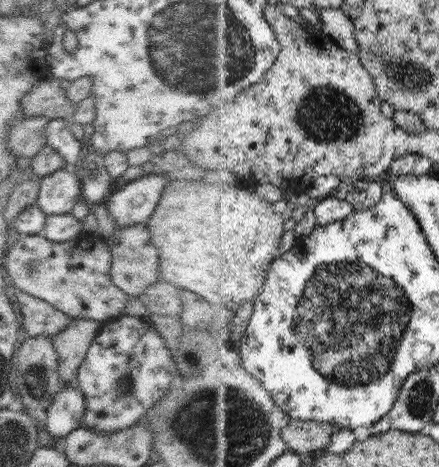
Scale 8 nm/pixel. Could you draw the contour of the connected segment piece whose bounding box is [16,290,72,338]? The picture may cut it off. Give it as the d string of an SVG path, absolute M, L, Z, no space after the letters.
M17 290L17 301L22 309L23 327L21 332L25 336L36 336L40 334L52 336L62 332L69 326L69 318L66 314L59 312L52 304L45 300L36 298Z

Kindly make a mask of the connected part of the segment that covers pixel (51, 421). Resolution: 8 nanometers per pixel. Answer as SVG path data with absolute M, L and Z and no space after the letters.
M63 384L59 394L47 408L47 420L44 422L49 435L64 438L80 427L80 419L84 416L86 403L82 390L72 384Z

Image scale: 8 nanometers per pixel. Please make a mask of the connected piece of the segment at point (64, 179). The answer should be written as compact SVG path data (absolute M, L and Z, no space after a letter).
M63 167L40 179L40 188L36 201L46 215L66 214L71 212L77 202L82 201L81 194L81 180L77 171Z

